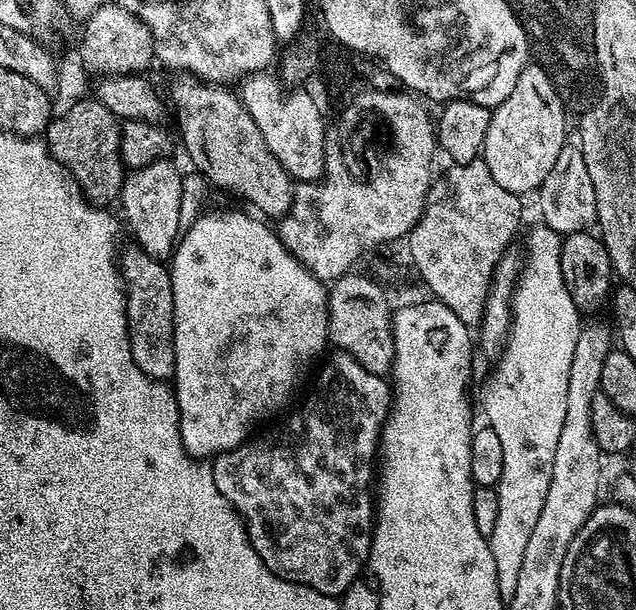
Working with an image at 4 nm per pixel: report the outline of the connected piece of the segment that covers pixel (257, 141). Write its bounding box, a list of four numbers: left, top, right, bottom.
[172,75,294,218]

